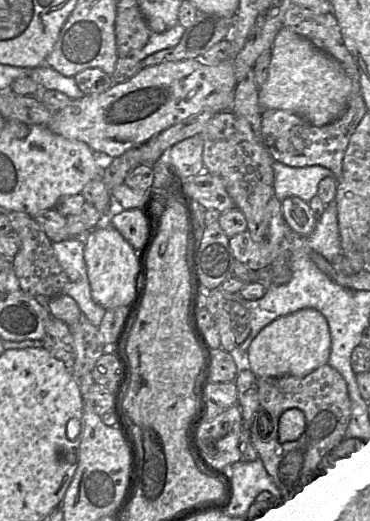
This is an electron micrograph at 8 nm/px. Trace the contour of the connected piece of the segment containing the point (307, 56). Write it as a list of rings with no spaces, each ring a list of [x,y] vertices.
[[[284,26],[277,33],[270,51],[268,77],[258,91],[262,109],[290,111],[316,127],[332,123],[342,116],[352,92],[352,79],[332,56]]]

